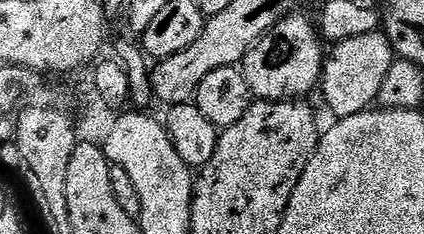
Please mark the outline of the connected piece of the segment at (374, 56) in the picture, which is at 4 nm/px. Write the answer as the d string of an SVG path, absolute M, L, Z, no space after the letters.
M381 30L364 33L360 37L348 37L348 41L333 44L322 64L322 77L320 80L322 99L326 102L327 109L334 114L333 118L335 120L347 119L361 111L371 110L375 106L378 97L380 81L384 77L384 73L388 73L388 69L392 69L395 58L396 56L391 51L390 45L386 42Z

